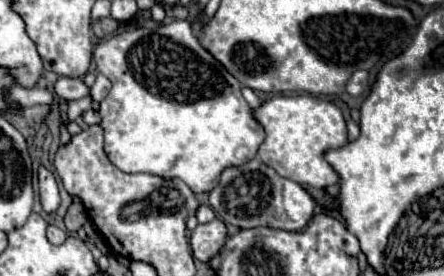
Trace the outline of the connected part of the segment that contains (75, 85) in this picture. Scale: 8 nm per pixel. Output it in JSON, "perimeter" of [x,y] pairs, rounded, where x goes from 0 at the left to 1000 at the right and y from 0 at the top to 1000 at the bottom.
{"perimeter":[[[133,283],[124,304],[124,341],[146,362],[182,362],[200,341],[200,312],[182,283]]]}

